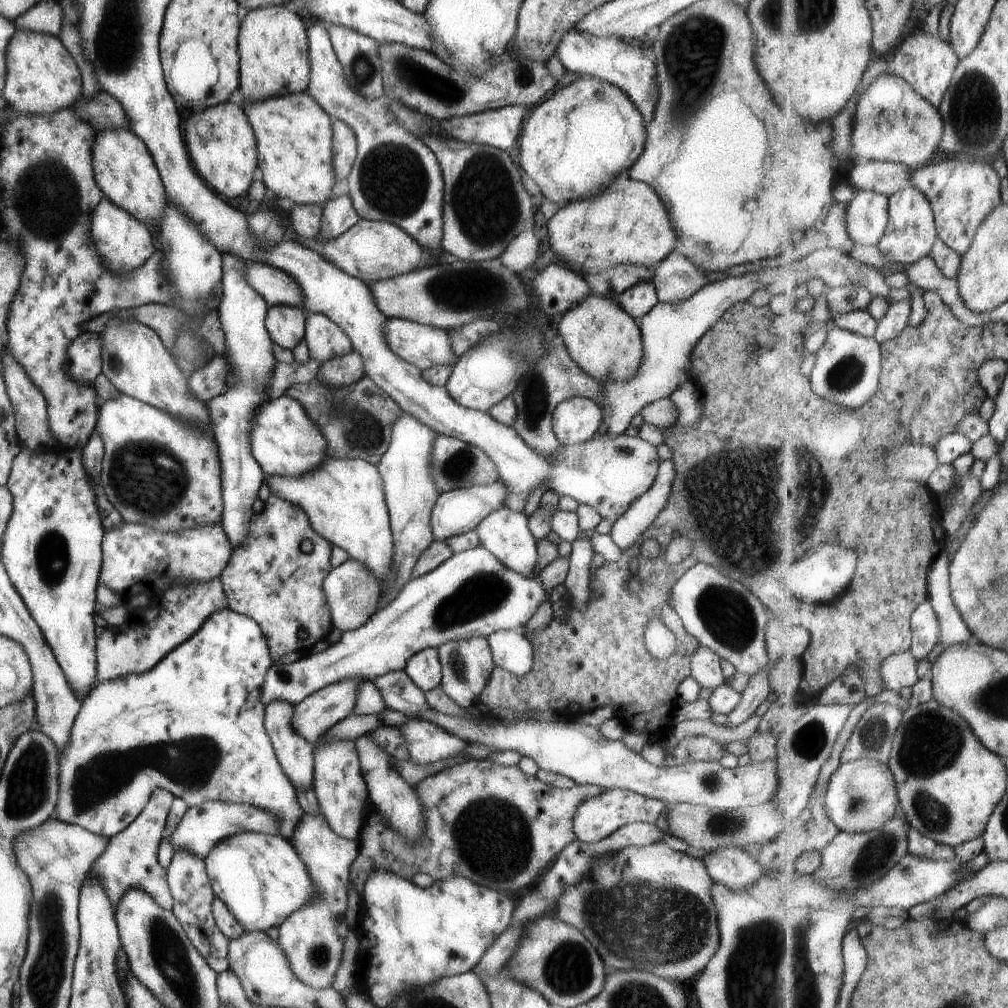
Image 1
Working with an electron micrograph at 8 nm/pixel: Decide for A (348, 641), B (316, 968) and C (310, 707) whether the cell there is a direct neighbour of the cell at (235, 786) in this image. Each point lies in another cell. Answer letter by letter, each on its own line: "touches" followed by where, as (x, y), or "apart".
A: touches (260, 685)
B: touches (294, 826)
C: apart

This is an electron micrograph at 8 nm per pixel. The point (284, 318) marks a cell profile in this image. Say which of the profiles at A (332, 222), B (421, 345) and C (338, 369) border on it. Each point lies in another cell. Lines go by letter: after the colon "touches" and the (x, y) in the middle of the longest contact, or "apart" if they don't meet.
A: apart
B: apart
C: apart

